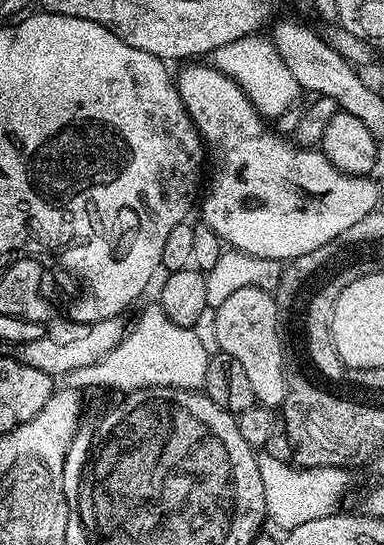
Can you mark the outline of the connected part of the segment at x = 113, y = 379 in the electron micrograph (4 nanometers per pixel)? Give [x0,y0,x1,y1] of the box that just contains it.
[65,307,207,395]

